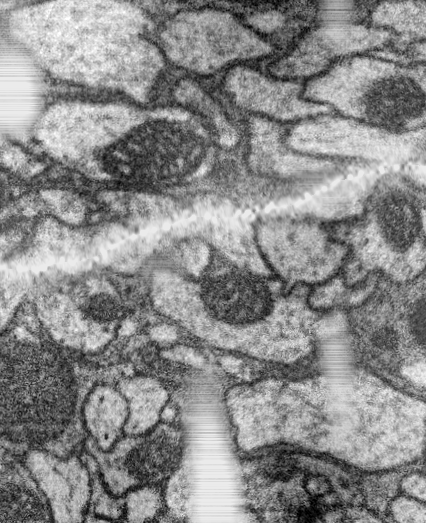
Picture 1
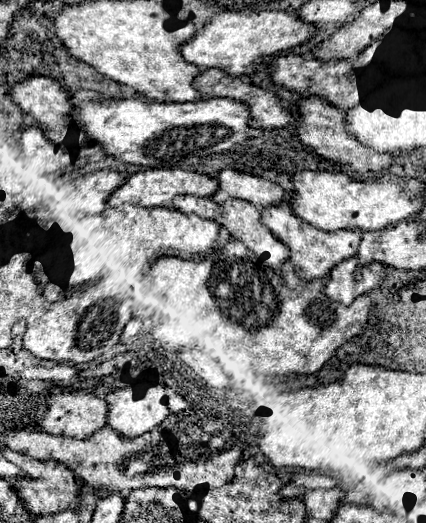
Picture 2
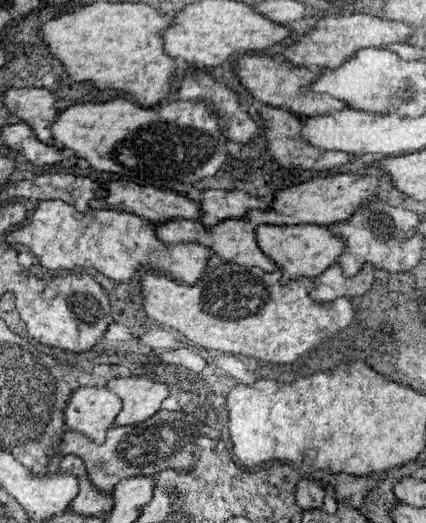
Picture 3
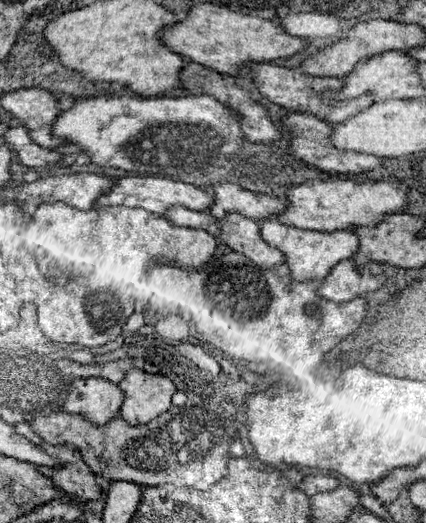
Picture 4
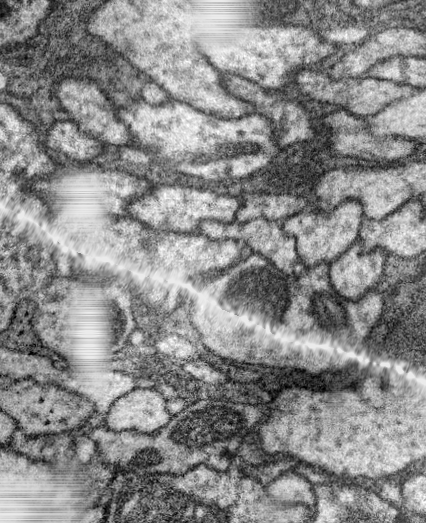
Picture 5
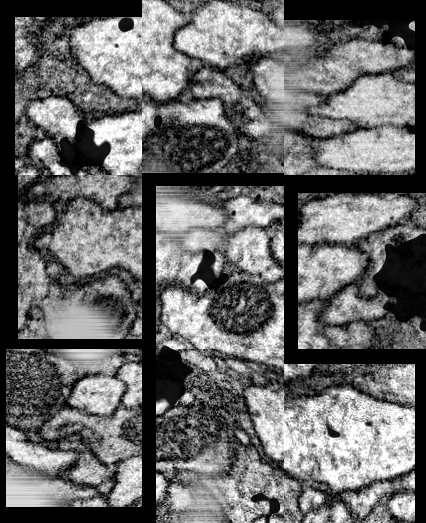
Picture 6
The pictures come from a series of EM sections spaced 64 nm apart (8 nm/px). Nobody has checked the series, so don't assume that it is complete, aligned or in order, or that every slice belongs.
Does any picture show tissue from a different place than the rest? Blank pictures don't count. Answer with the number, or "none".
none

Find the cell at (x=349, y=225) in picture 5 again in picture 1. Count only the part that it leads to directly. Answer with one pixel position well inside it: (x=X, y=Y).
(x=297, y=254)

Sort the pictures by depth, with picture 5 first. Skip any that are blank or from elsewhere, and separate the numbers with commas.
5, 2, 4, 6, 3, 1

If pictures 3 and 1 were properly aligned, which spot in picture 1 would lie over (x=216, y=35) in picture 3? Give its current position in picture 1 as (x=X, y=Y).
(x=218, y=46)

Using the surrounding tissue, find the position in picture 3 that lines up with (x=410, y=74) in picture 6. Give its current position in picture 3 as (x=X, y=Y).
(x=416, y=53)

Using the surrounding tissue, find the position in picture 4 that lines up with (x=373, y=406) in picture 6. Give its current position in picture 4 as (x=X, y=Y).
(x=382, y=384)

